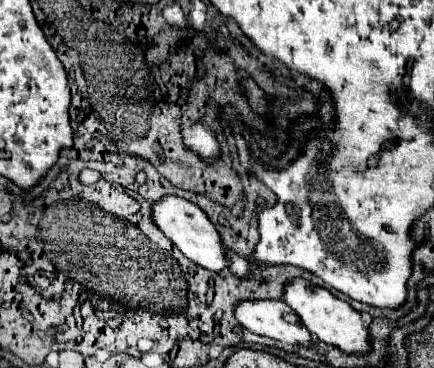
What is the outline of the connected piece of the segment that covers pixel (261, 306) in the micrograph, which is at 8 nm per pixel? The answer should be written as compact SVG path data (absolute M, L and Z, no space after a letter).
M257 299L257 301L239 301L233 309L235 319L249 331L257 333L257 335L265 335L271 339L277 339L281 343L289 343L289 345L311 345L311 333L305 329L305 325L301 321L297 323L287 323L281 319L281 313L293 313L289 305L285 305L283 299Z

